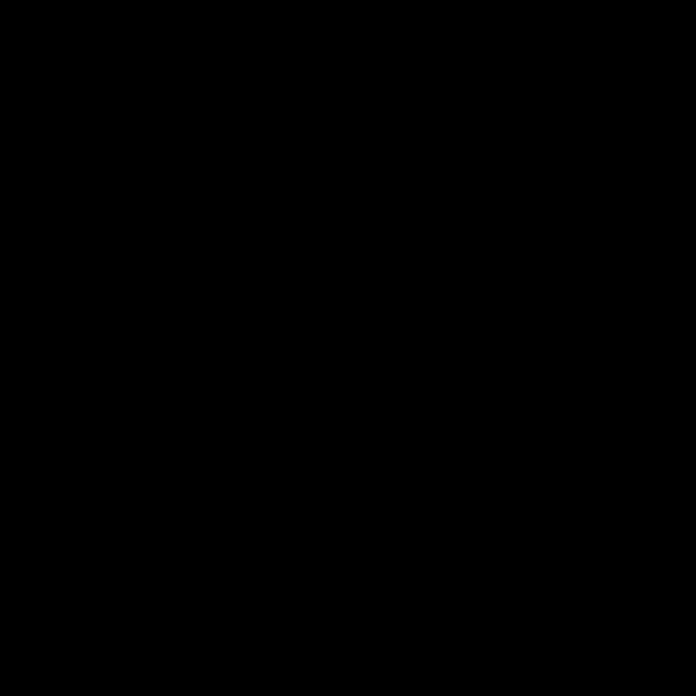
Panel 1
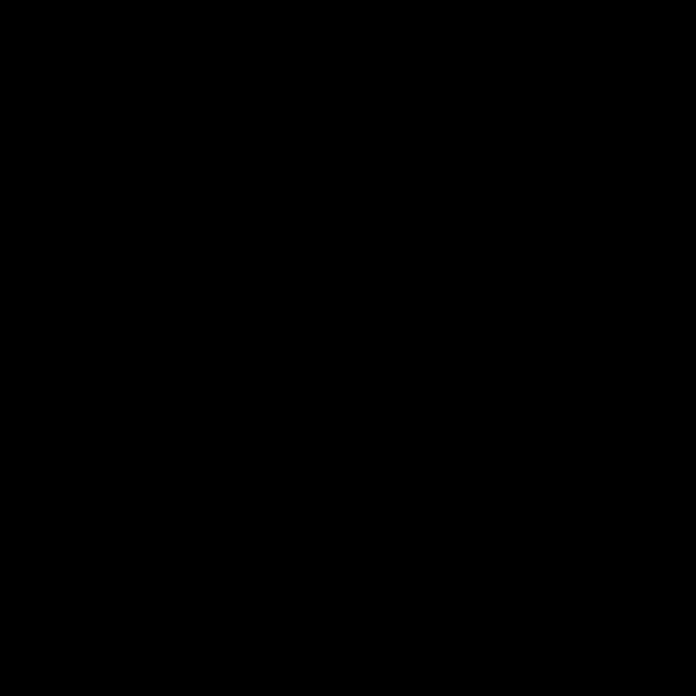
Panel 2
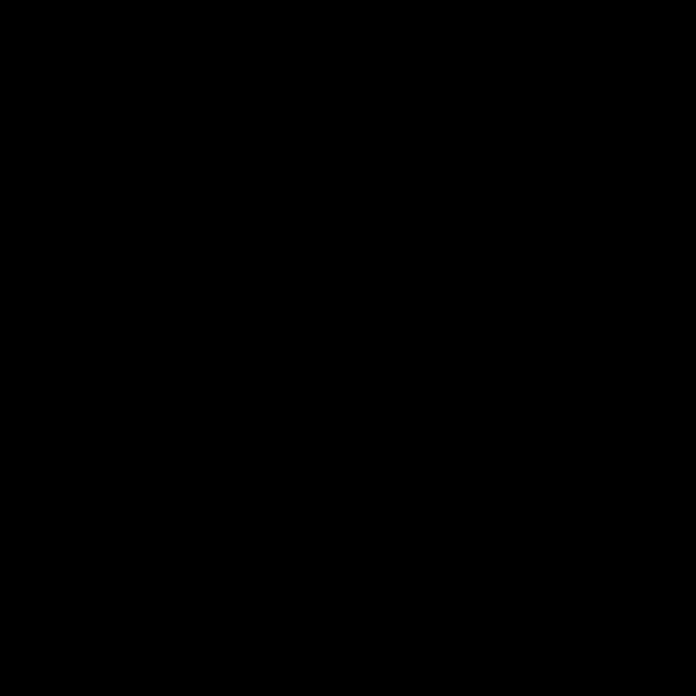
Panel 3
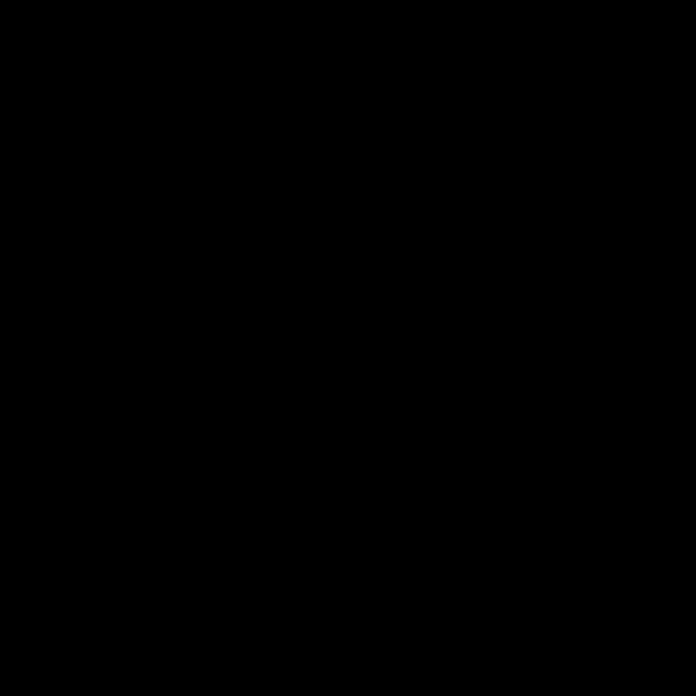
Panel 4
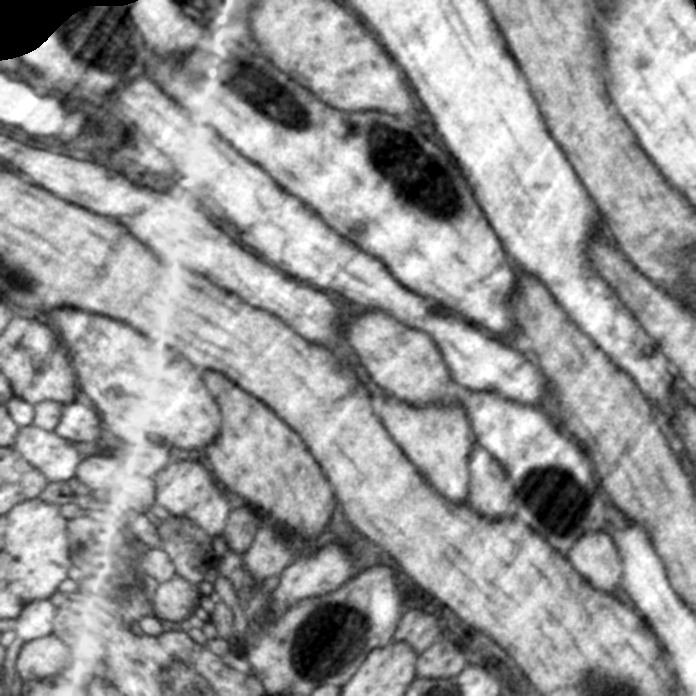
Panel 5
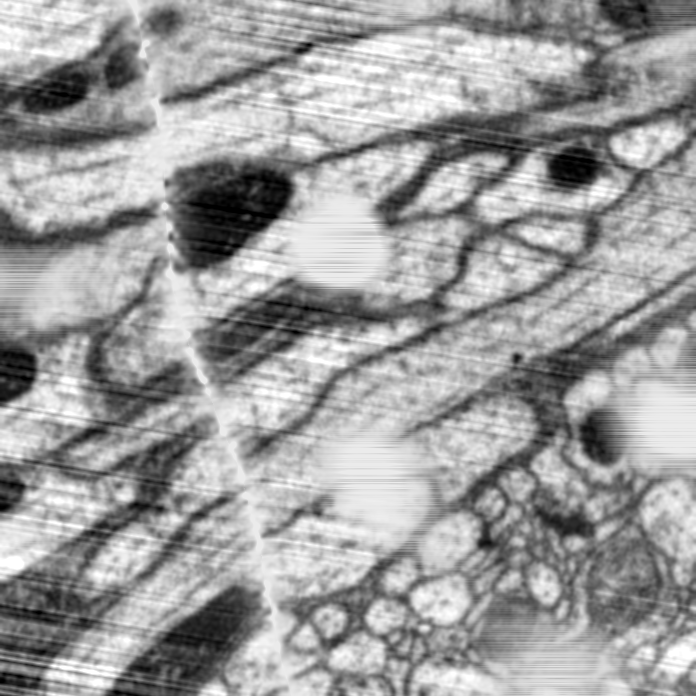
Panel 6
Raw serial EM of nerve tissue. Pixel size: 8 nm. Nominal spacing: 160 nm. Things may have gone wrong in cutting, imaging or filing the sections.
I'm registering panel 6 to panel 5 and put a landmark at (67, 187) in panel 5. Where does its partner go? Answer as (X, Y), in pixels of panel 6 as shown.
(111, 581)

